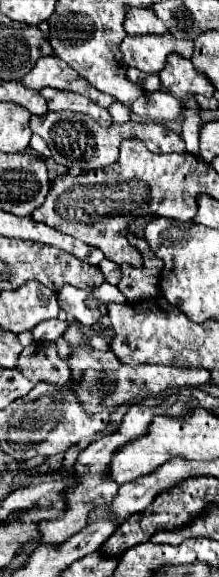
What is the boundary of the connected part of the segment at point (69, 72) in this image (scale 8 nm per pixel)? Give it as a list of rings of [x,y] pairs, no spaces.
[[[57,55],[41,57],[35,63],[35,67],[23,77],[21,83],[33,91],[39,91],[43,87],[53,87],[59,91],[79,93],[79,95],[93,99],[95,103],[99,103],[105,109],[115,101],[113,95],[105,95],[105,93],[97,91],[95,87],[89,87],[89,83],[85,83],[85,79],[81,79],[63,59],[57,59]]]

